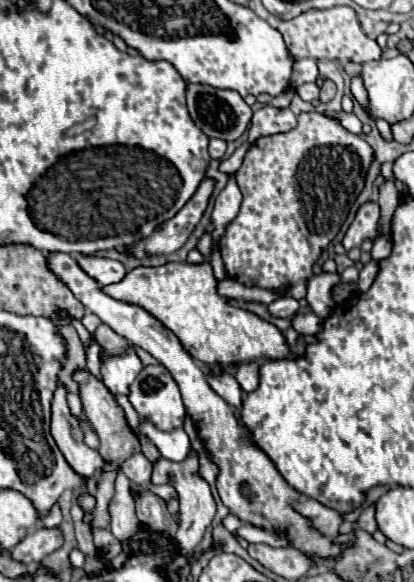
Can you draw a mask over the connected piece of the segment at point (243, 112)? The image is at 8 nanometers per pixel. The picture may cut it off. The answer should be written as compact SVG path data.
M188 83L186 85L186 101L188 101L188 111L192 121L208 135L208 137L218 137L224 141L234 141L238 139L252 117L252 109L246 105L246 101L240 97L240 93L232 89L216 89L210 85L202 83Z

